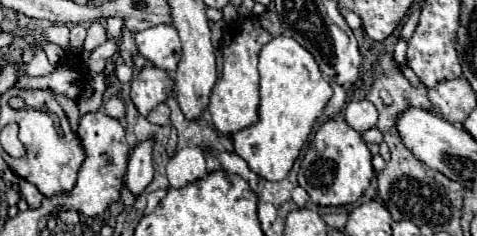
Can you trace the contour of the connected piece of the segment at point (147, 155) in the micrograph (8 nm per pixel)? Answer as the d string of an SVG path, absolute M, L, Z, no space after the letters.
M153 139L139 141L129 157L129 169L125 175L125 187L137 197L143 193L143 189L151 183L153 179L153 165L151 165L151 153L153 153Z

